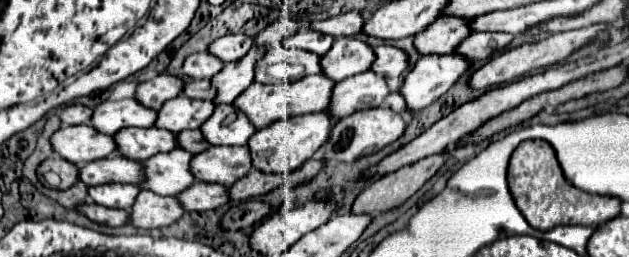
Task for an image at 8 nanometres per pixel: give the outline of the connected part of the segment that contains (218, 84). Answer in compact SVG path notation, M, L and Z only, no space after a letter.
M252 48L244 58L240 58L238 62L224 64L224 68L210 78L212 88L216 92L212 102L216 106L232 104L254 82L254 58L260 58L264 52L266 48L262 50Z

